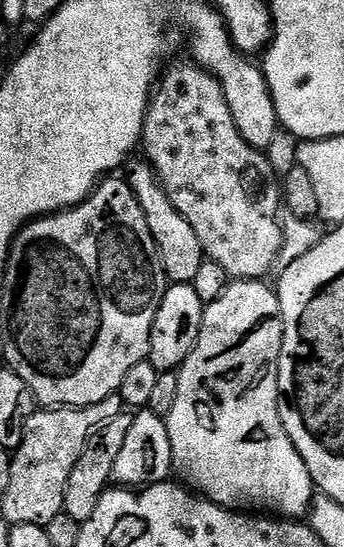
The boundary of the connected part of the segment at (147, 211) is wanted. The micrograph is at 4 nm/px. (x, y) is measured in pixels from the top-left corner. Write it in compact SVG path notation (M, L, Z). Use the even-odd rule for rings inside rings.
M141 163L129 165L129 168L131 167L130 173L128 173L130 189L132 194L136 194L140 206L144 210L144 218L148 222L148 230L158 247L158 257L166 279L170 284L193 284L204 259L200 238L196 238L196 230L192 230L188 218L184 218L184 214L180 214L180 210L176 210L176 206L172 206L172 198L168 198L160 178L154 173L153 164Z

